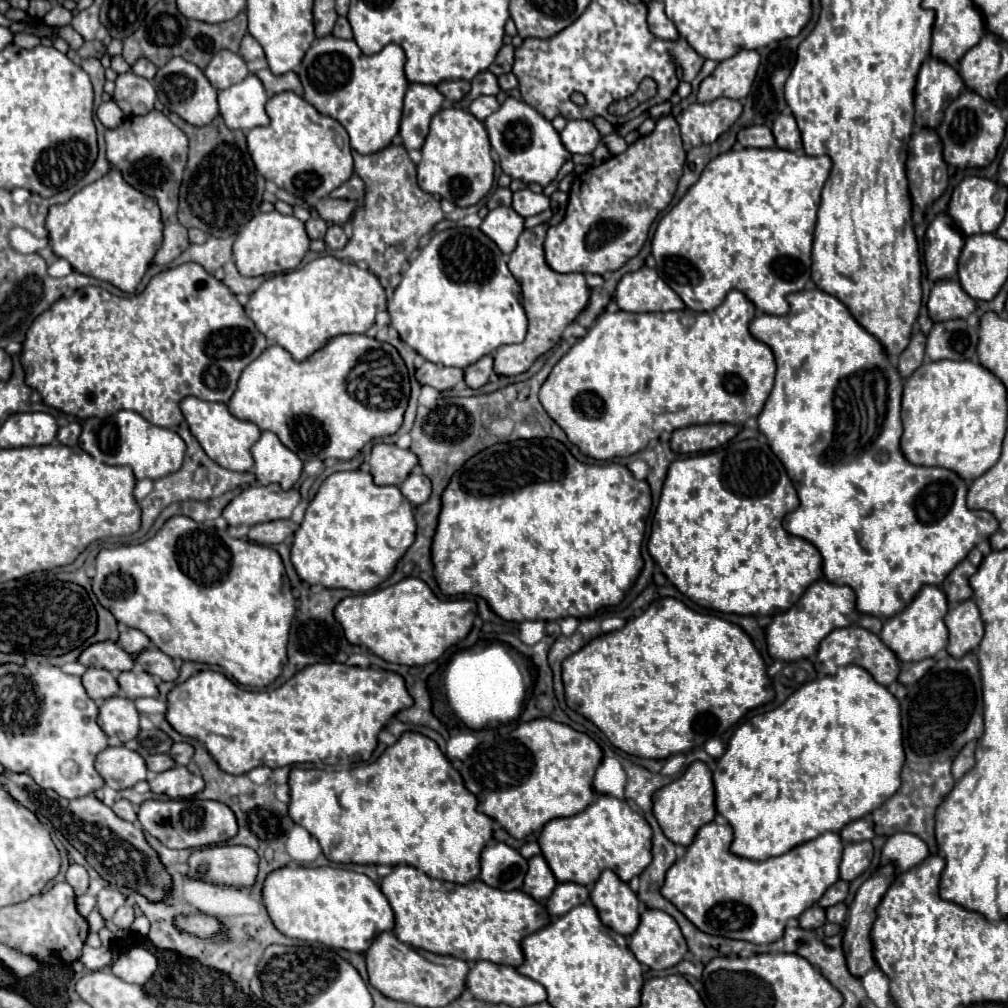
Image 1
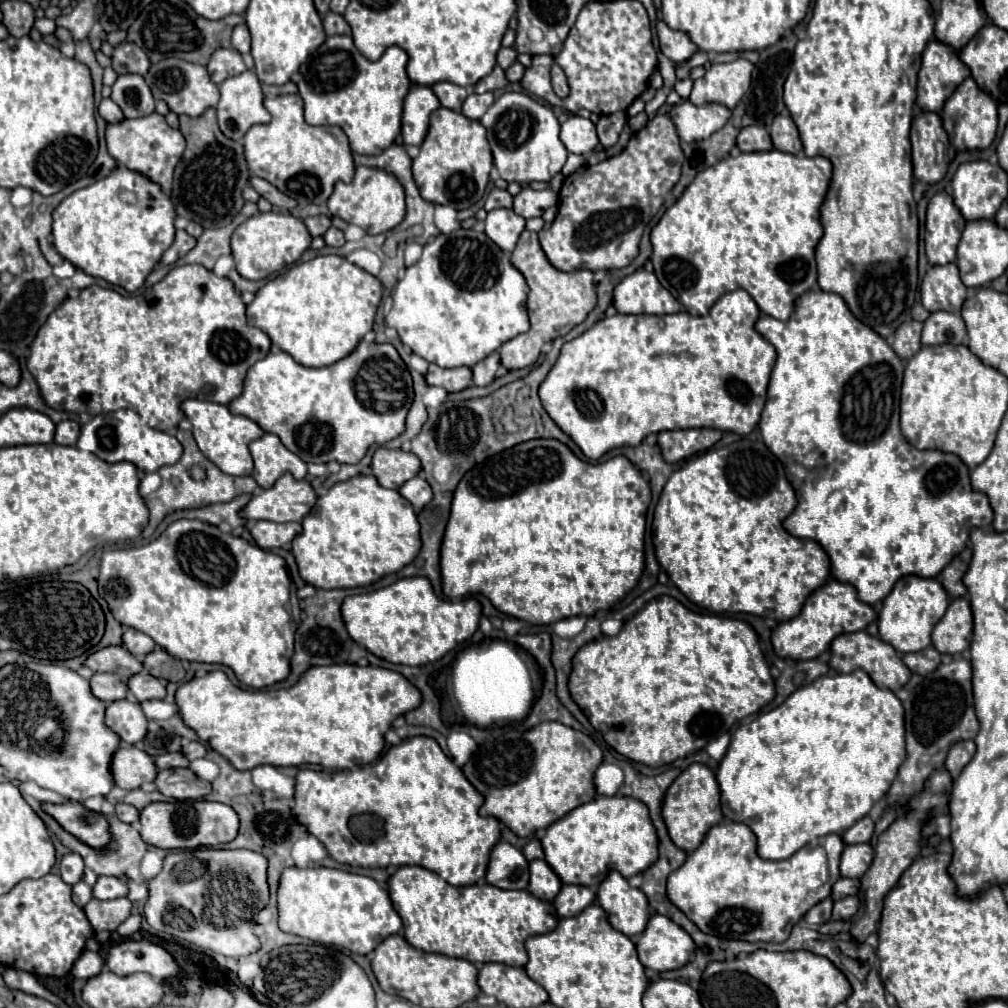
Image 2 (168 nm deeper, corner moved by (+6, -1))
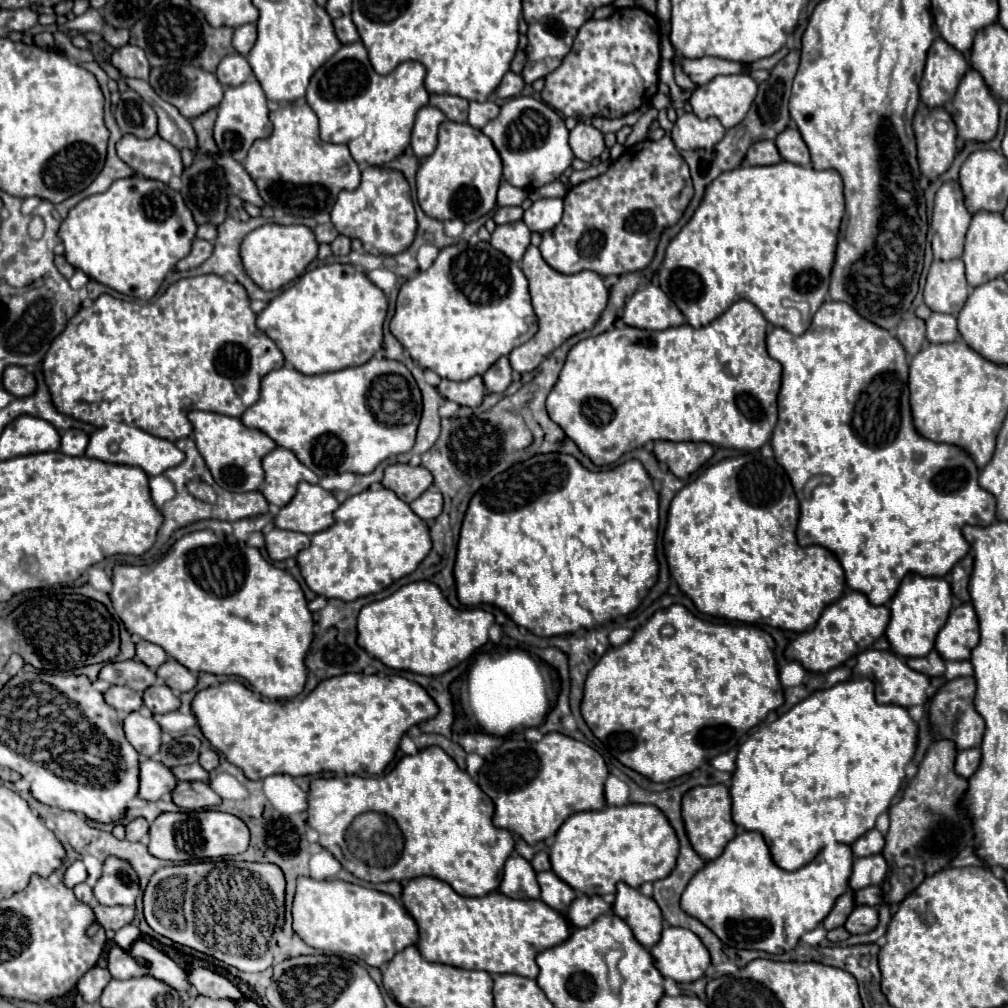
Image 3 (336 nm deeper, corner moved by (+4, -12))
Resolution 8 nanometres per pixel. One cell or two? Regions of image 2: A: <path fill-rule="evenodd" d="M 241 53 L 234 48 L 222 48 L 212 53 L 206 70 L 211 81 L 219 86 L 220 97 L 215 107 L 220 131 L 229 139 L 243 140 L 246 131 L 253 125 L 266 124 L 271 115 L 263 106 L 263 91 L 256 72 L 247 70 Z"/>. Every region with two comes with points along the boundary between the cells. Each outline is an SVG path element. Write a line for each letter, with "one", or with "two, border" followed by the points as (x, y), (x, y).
A: two, border (247, 70), (226, 78), (219, 86)

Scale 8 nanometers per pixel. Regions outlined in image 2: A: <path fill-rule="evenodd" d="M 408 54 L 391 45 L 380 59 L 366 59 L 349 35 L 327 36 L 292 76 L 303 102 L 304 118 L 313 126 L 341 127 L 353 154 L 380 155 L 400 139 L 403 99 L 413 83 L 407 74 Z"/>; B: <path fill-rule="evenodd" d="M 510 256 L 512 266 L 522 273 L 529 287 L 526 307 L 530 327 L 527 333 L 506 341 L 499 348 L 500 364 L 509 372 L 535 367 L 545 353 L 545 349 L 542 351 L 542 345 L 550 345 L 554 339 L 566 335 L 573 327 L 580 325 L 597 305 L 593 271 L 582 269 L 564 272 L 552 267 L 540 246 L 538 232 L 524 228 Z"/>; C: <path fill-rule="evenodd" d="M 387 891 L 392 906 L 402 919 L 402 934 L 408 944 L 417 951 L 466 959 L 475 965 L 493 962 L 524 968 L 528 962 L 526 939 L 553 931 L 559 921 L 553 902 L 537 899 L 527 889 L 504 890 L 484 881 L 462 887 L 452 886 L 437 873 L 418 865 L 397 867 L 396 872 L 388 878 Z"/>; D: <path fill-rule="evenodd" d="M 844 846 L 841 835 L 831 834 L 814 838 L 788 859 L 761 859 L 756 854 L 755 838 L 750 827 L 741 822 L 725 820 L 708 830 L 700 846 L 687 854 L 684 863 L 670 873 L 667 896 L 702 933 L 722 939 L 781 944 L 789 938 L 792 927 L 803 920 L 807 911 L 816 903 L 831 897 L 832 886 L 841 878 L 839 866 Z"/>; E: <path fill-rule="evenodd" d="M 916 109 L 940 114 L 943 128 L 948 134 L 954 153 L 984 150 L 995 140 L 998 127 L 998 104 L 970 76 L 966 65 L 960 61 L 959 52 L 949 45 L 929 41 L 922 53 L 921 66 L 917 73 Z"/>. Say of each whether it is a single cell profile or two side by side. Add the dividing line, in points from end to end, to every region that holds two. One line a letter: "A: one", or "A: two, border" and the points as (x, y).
A: one
B: one
C: one
D: one
E: two, border (969, 76), (950, 94), (942, 105), (940, 113)

